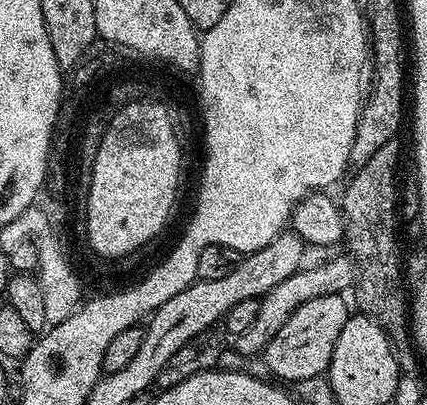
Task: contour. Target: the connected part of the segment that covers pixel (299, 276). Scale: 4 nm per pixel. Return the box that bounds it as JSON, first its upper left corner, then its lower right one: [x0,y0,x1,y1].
[233,255,356,356]

